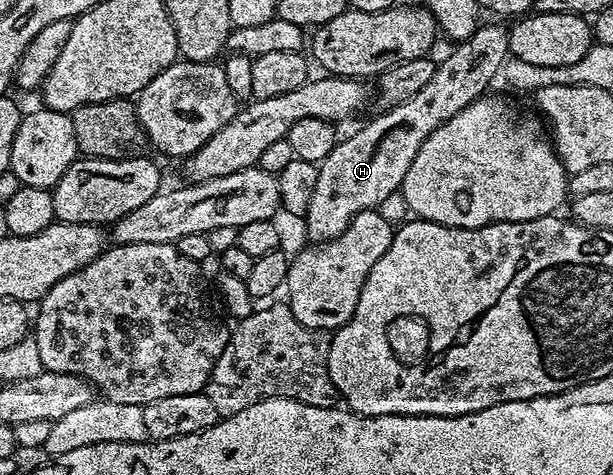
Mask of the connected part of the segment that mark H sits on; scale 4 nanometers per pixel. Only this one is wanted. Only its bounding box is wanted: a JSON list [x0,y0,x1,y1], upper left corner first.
[304,24,510,241]

